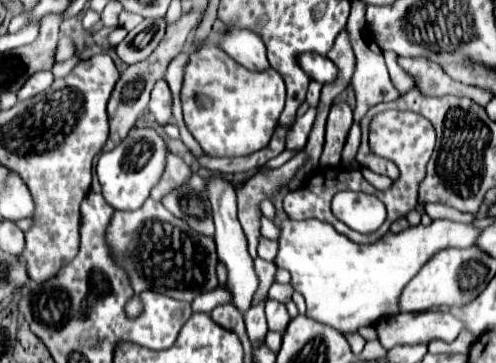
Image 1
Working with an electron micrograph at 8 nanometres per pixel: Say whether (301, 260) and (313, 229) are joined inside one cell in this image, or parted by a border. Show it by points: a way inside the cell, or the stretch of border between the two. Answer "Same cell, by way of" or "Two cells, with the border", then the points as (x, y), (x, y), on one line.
Same cell, by way of (308, 245)

